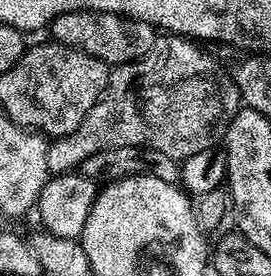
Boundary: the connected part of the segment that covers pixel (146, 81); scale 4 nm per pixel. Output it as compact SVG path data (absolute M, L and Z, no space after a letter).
M159 35L152 51L148 51L144 59L113 66L106 90L100 95L92 111L84 115L80 127L76 127L76 131L68 135L53 138L47 144L50 173L57 175L77 170L84 159L88 159L88 155L96 155L96 151L104 151L108 147L156 147L156 151L172 155L172 159L179 163L196 151L215 148L225 138L226 128L238 114L243 99L231 70L225 69L206 49L209 48L188 37Z

